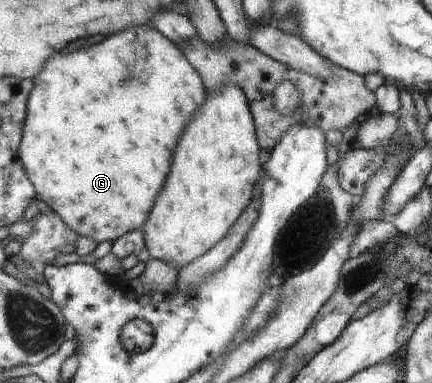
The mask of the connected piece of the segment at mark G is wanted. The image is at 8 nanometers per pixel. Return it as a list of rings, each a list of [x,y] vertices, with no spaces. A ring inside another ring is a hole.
[[[129,26],[113,36],[103,38],[103,42],[93,44],[93,46],[83,46],[71,54],[55,54],[39,76],[35,80],[35,92],[31,92],[31,104],[27,104],[27,128],[23,128],[21,142],[21,156],[23,164],[27,164],[27,174],[31,180],[35,180],[35,192],[37,196],[51,210],[71,227],[73,232],[88,238],[93,238],[95,242],[115,242],[121,236],[125,236],[131,230],[143,230],[147,218],[151,214],[151,208],[154,207],[155,199],[158,198],[159,192],[163,190],[163,184],[166,183],[167,172],[169,172],[169,162],[171,162],[171,150],[175,148],[183,128],[193,122],[199,116],[199,110],[203,108],[207,100],[207,88],[202,75],[187,60],[186,54],[182,49],[170,41],[158,29],[150,26]]]

